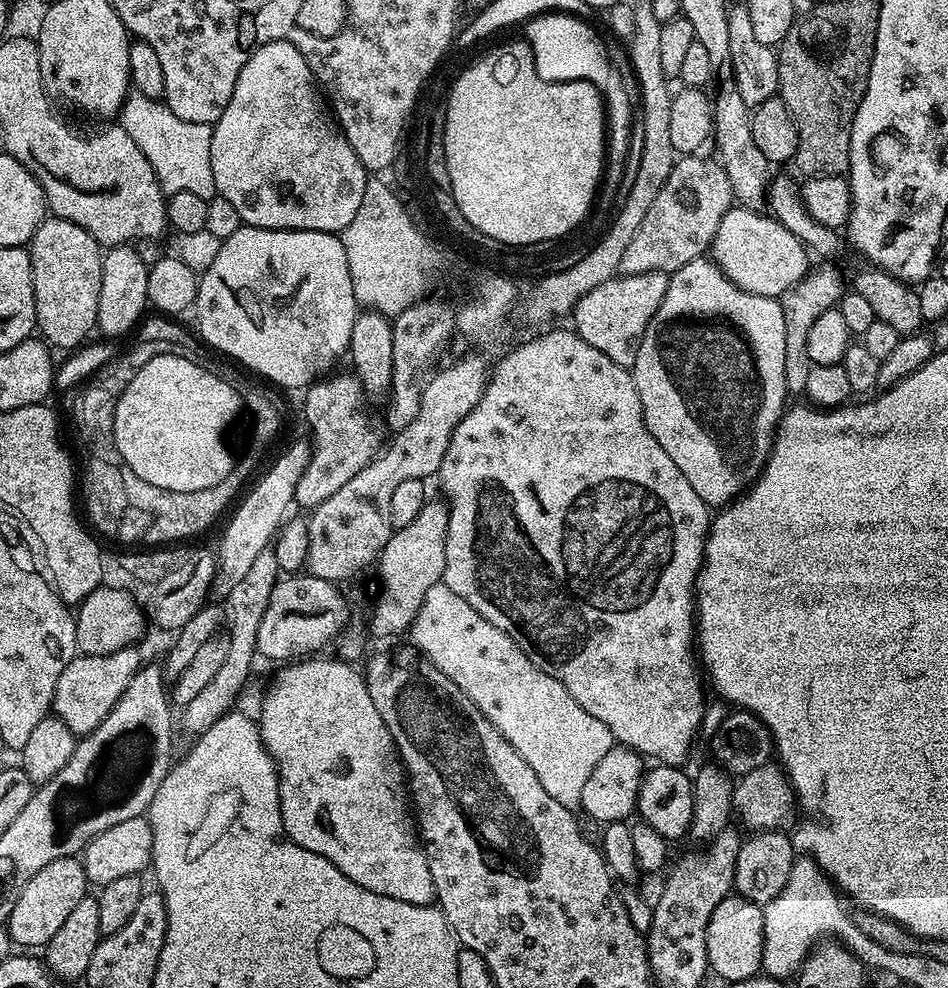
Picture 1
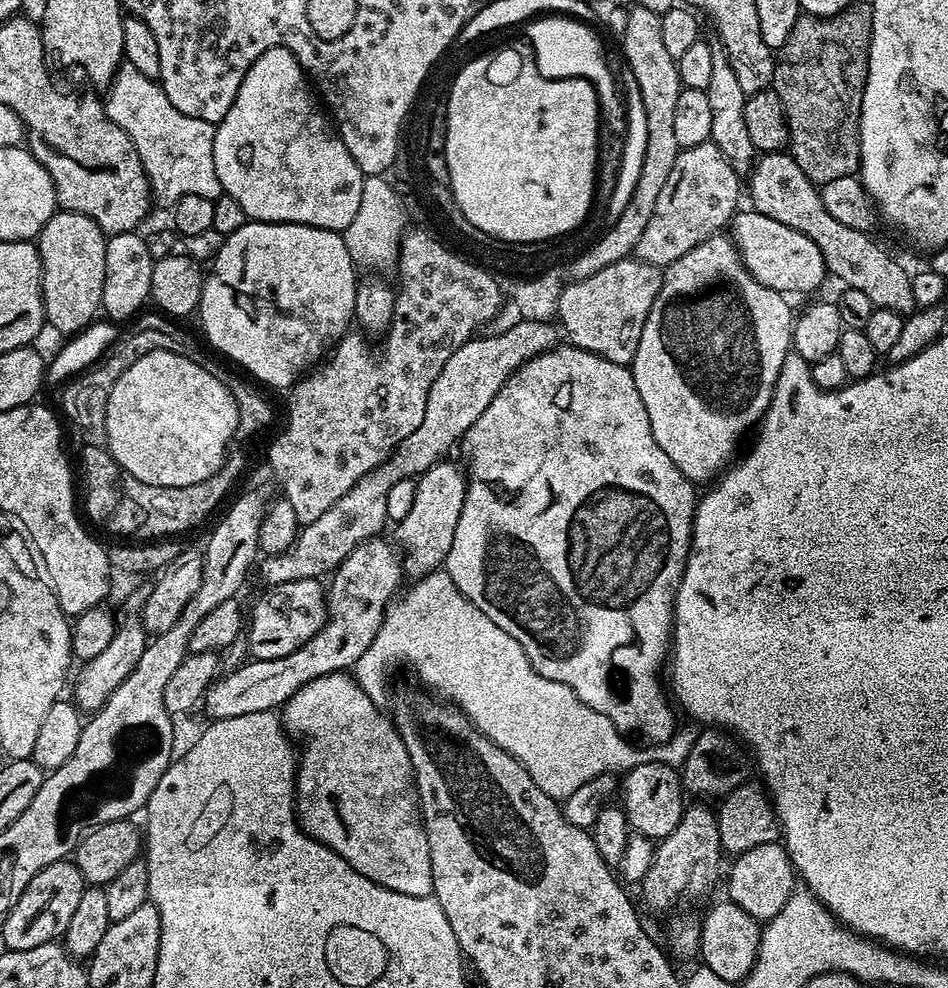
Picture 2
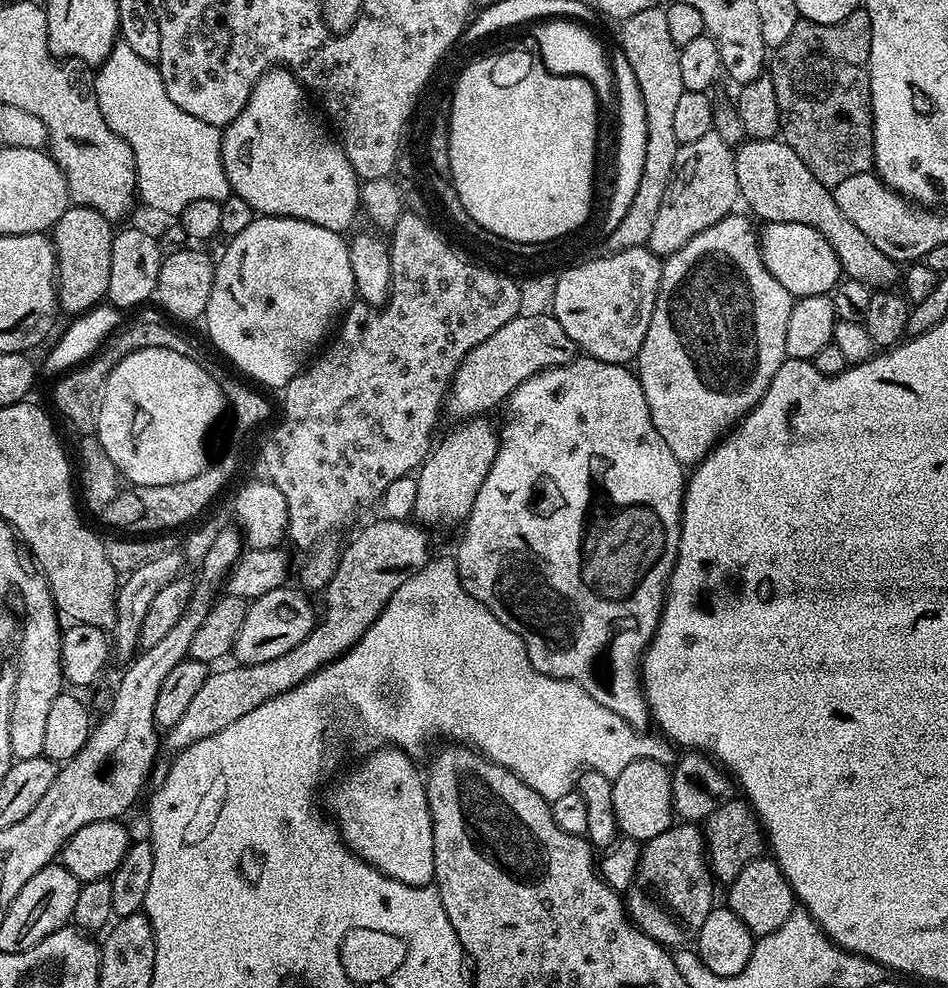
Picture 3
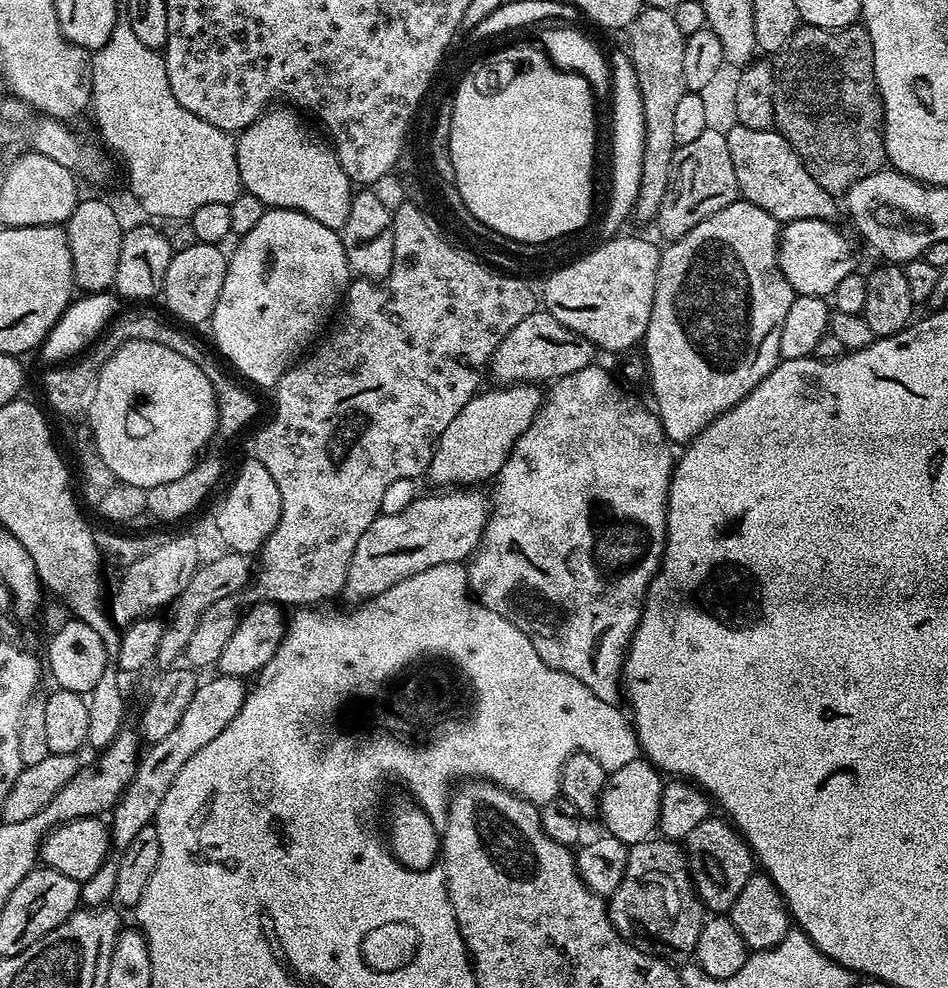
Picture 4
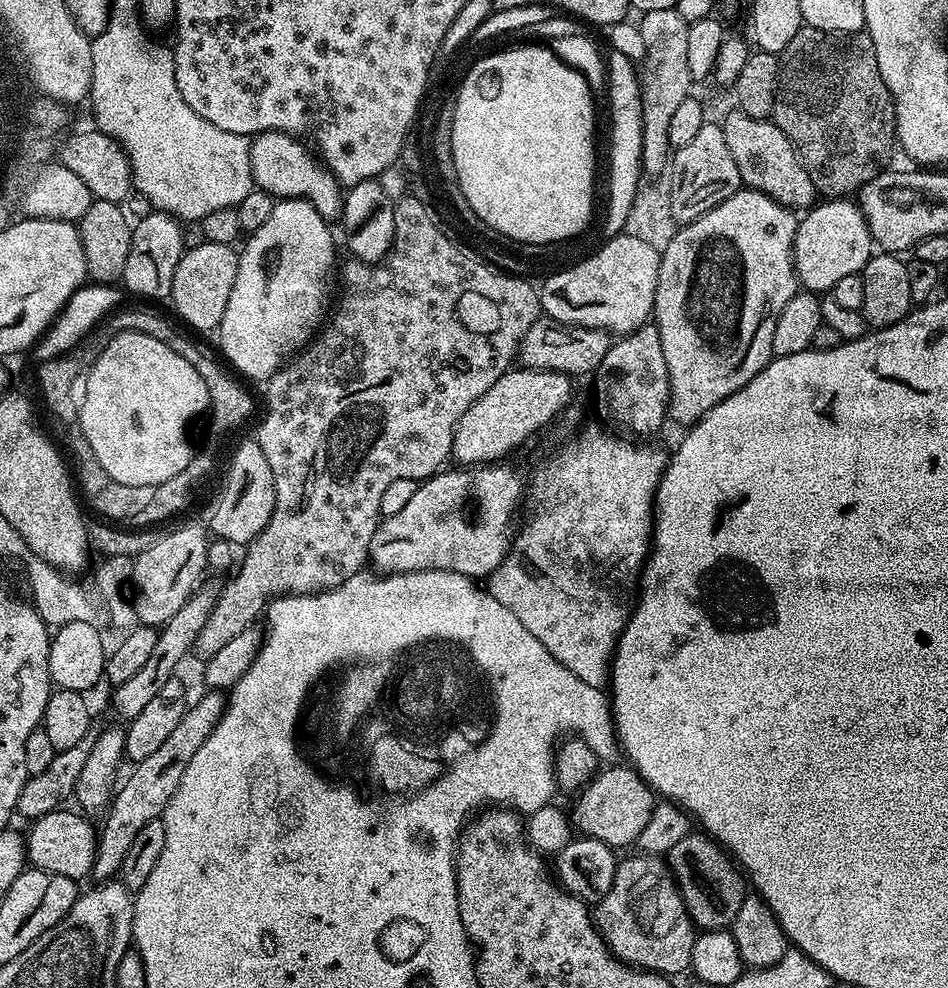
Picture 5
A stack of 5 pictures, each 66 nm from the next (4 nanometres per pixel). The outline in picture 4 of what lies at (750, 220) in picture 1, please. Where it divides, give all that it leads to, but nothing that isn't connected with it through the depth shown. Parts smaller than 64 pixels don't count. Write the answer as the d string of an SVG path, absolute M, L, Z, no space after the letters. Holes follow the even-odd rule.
M814 218L789 220L783 225L780 233L780 269L786 282L790 282L790 286L798 296L831 297L834 286L838 286L838 282L846 278L846 274L854 271L852 244L834 225L832 220L815 220Z

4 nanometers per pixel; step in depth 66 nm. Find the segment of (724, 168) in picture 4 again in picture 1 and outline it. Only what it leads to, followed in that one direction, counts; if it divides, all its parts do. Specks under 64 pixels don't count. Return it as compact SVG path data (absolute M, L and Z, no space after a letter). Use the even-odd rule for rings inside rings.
M704 154L680 156L676 161L674 170L670 170L670 178L666 178L666 186L658 190L654 203L634 233L634 239L626 251L622 253L620 272L626 276L634 274L650 274L651 272L674 273L686 262L694 262L701 259L711 249L712 239L718 230L718 222L734 206L732 191L730 190L730 178L726 178L726 170L721 166L719 159L707 160Z

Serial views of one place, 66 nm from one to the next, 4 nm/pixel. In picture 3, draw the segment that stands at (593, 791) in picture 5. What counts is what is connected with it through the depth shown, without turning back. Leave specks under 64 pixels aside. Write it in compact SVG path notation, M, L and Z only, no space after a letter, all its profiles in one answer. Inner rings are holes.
M650 757L632 762L613 779L612 802L616 826L623 835L641 842L658 838L658 834L674 823L670 768L662 762L652 761Z

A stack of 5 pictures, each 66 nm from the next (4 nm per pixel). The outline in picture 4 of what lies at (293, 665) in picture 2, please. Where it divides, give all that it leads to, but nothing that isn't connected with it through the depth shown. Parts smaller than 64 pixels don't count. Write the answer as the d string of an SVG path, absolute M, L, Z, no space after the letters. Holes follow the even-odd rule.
M456 486L451 490L436 490L433 496L417 495L414 502L410 502L410 506L406 506L406 510L402 510L402 514L381 514L374 518L374 522L370 522L366 534L362 534L362 538L358 538L358 546L354 548L354 558L350 558L350 570L346 574L346 582L344 583L343 595L349 596L350 599L356 600L352 602L363 602L371 600L374 596L380 596L386 590L390 590L390 586L394 586L403 580L409 580L414 574L418 574L422 570L430 570L430 566L442 566L443 564L464 564L471 557L472 553L480 546L480 540L484 537L484 527L488 521L490 511L490 500L487 495L484 496L472 486ZM216 674L213 680L197 683L194 698L190 698L190 706L182 713L178 726L162 742L151 745L141 755L134 778L128 783L126 790L120 796L115 808L111 809L110 817L110 844L113 849L122 850L130 846L133 840L146 825L153 823L158 814L158 806L162 806L162 798L166 798L166 790L174 786L174 778L194 754L206 746L206 742L214 742L230 722L242 710L246 695L245 681L239 676Z

